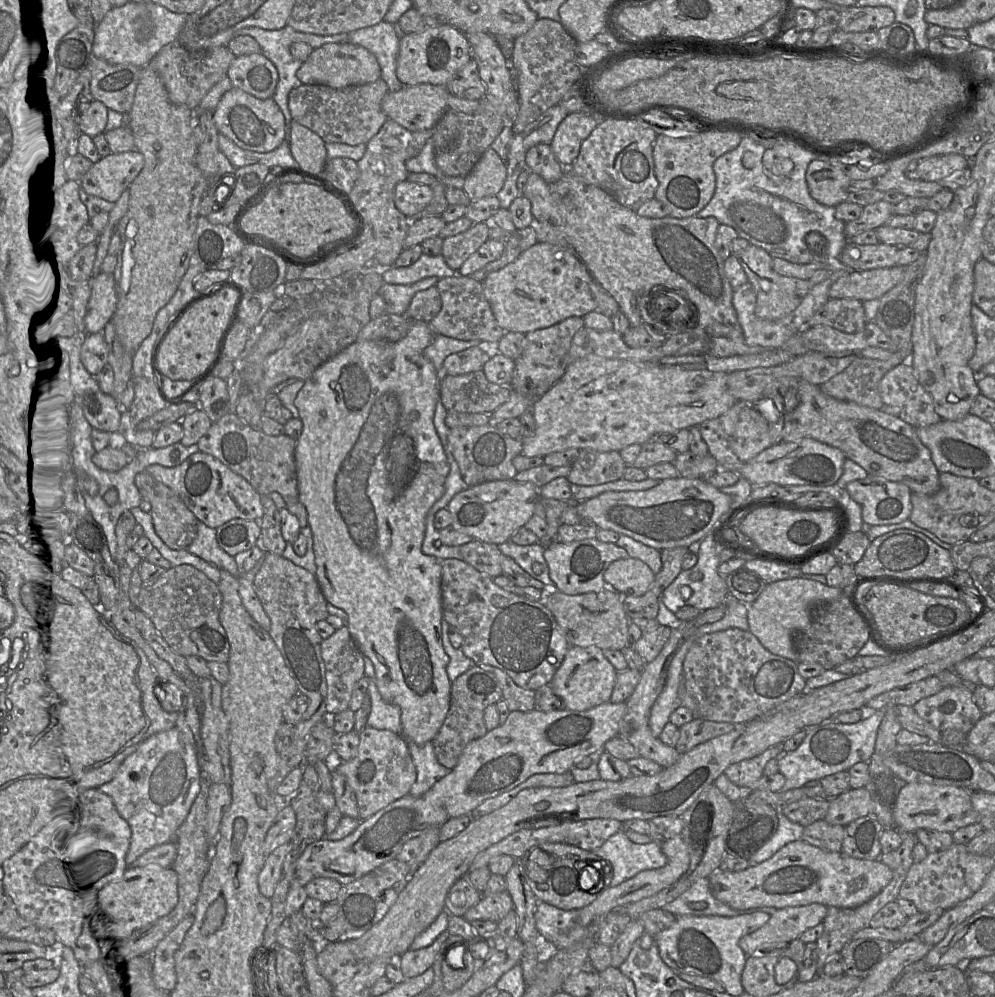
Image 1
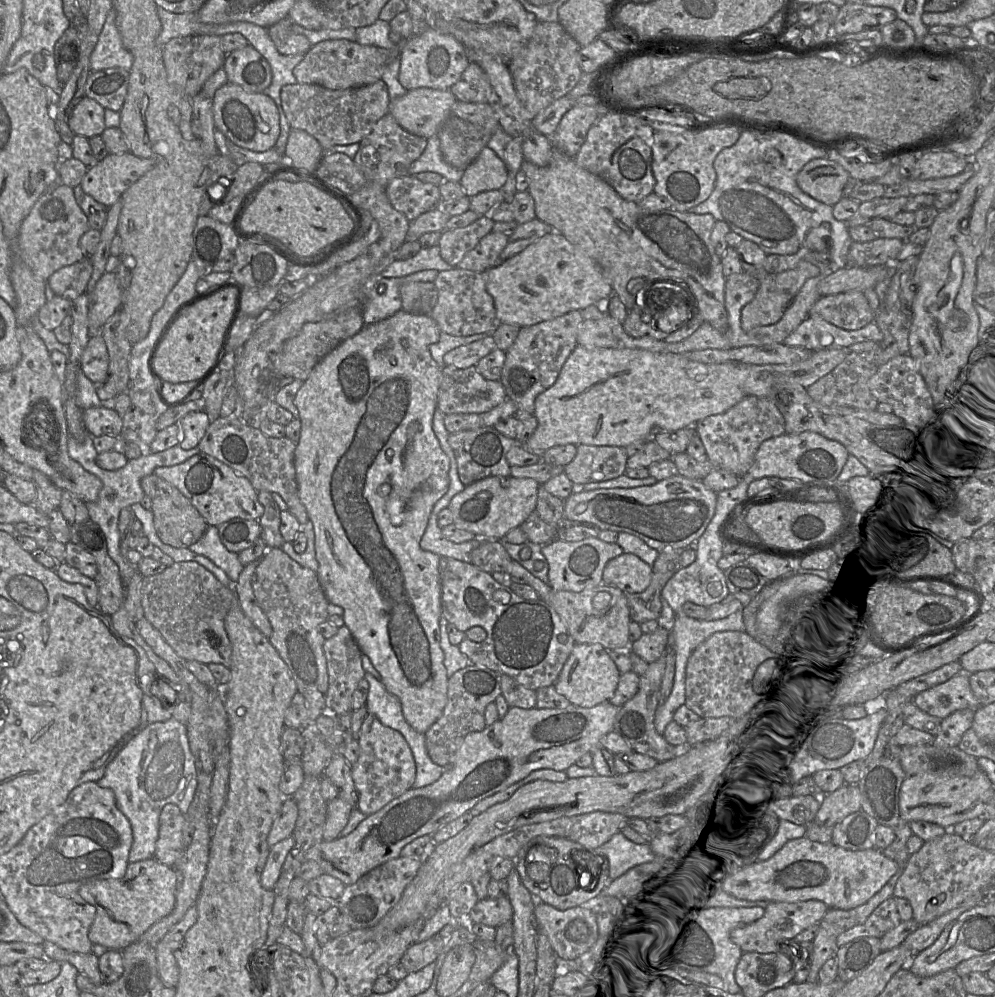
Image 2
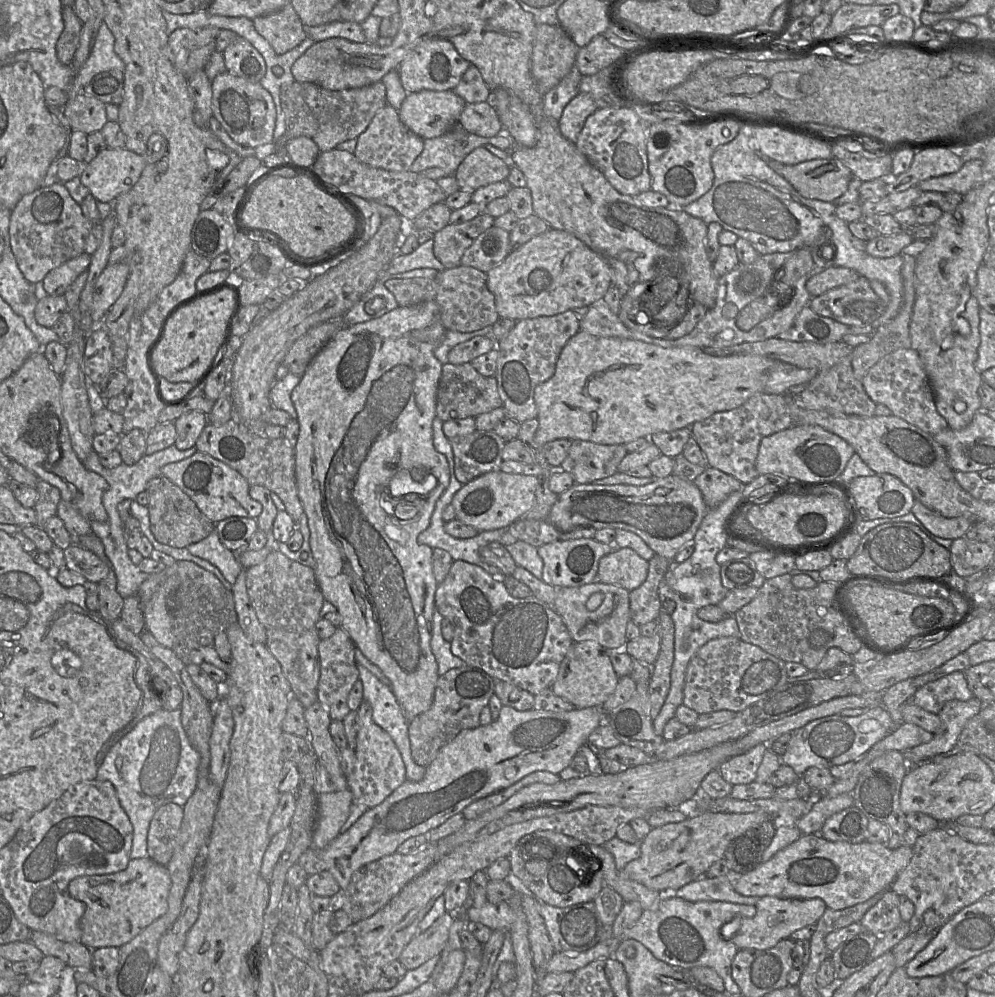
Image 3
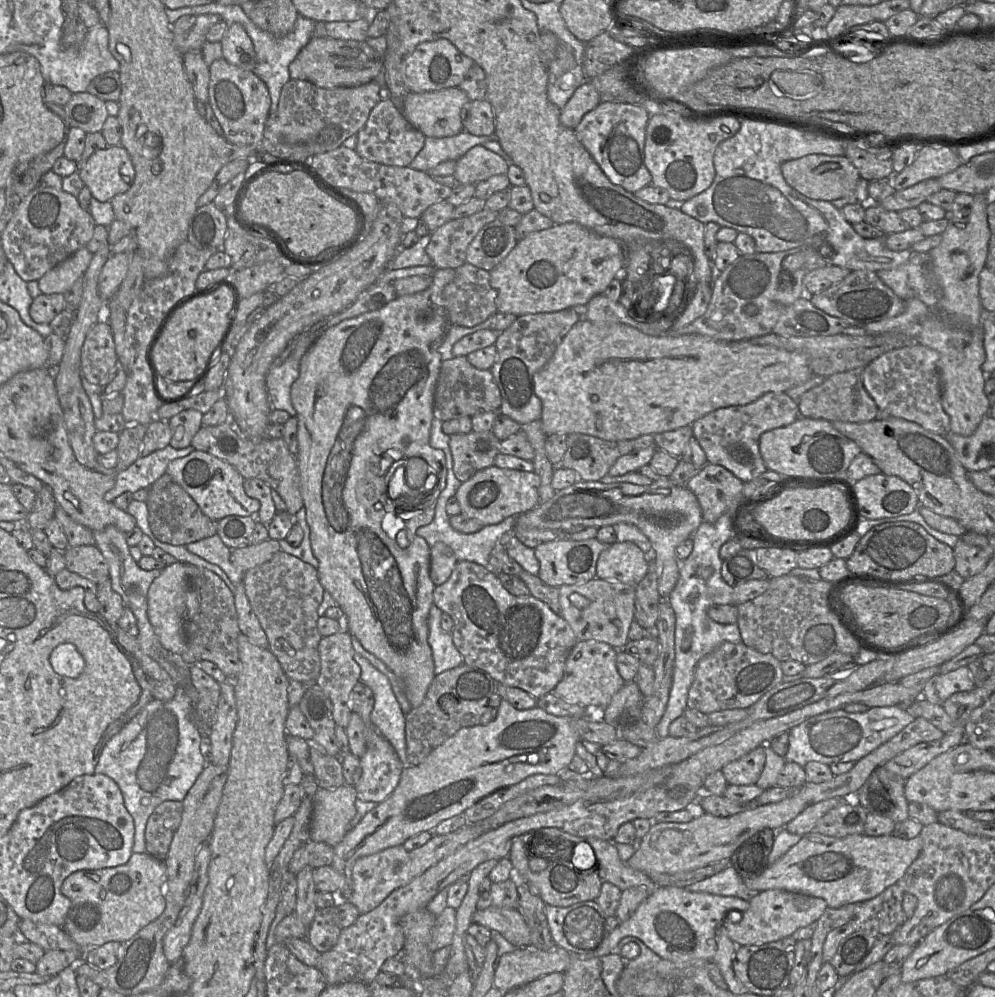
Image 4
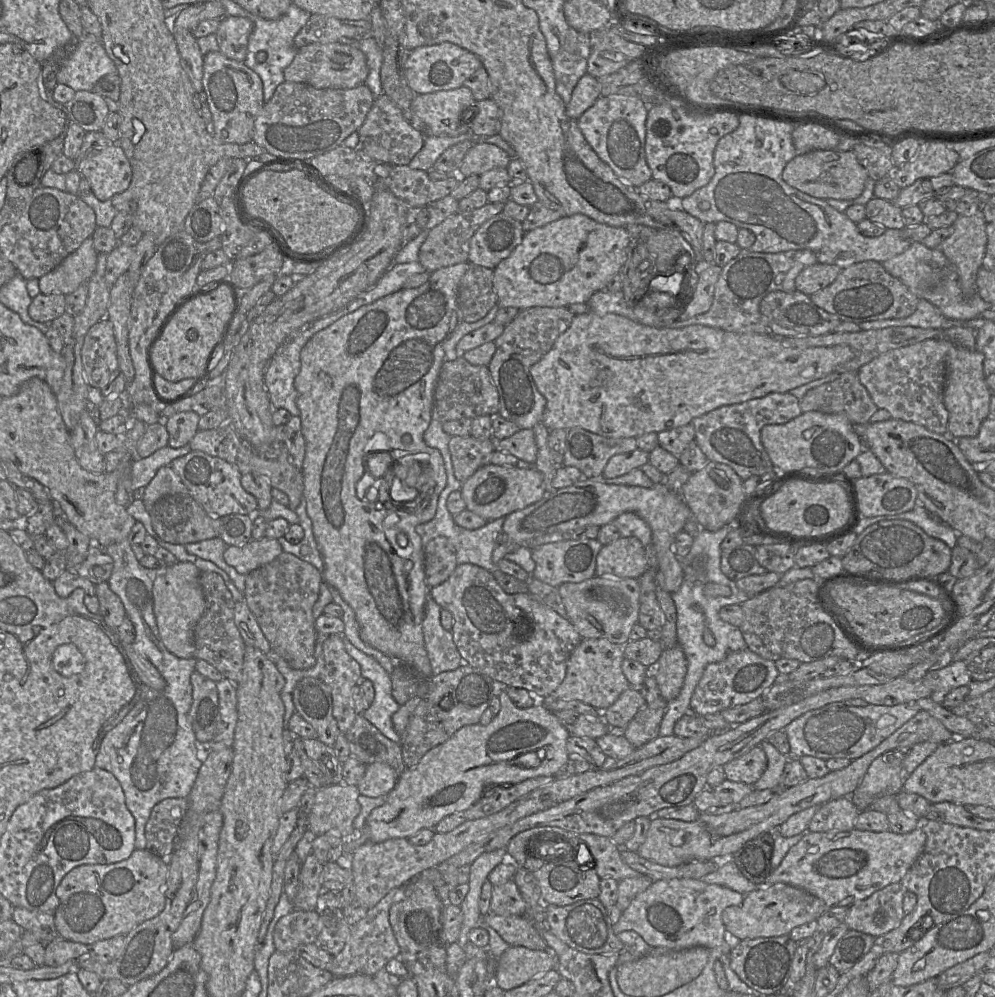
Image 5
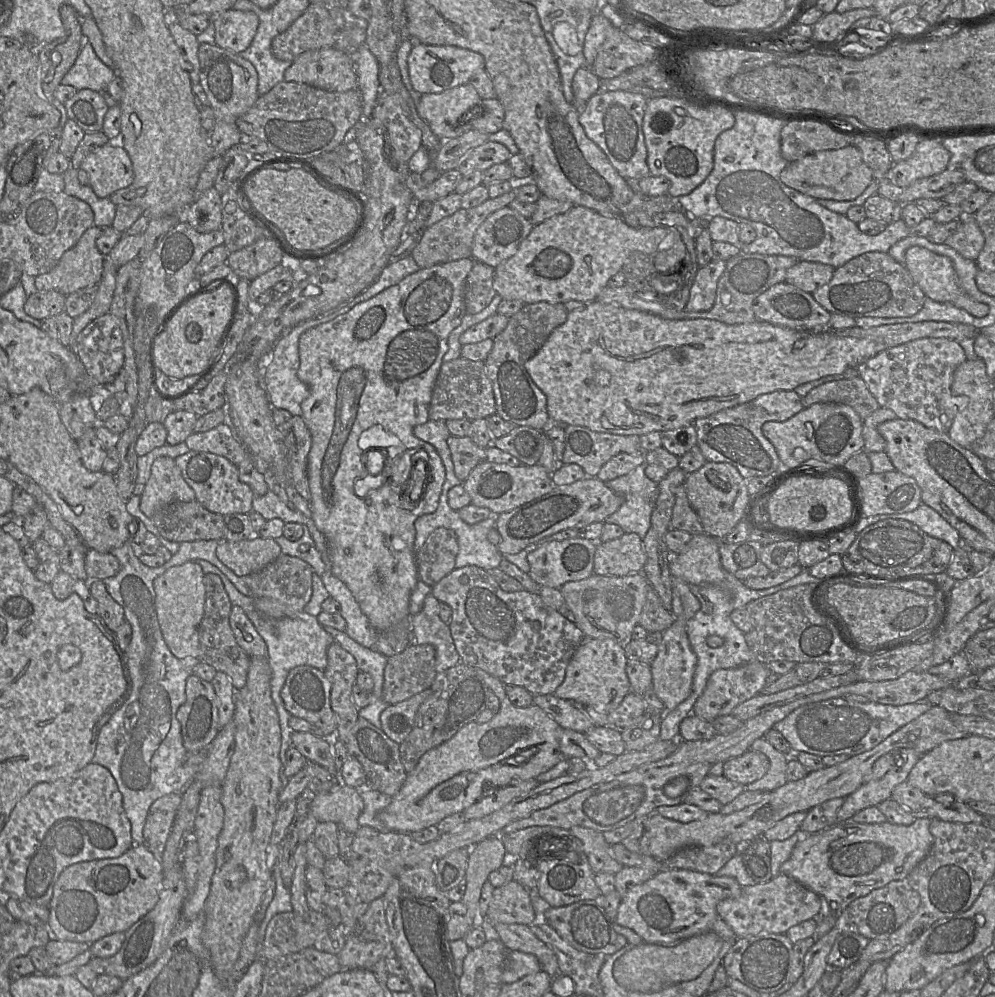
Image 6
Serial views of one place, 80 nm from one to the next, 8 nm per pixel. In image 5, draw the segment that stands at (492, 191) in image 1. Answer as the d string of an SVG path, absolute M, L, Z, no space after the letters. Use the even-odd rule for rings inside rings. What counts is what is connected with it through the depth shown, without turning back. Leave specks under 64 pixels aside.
M476 142L462 160L457 174L461 178L480 176L494 168L506 168L510 160L509 155L496 145Z

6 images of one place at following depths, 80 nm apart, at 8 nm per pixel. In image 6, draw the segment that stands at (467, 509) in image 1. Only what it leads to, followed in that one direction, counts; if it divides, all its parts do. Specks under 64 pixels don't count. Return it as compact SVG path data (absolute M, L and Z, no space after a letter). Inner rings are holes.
M479 463L462 483L471 503L488 508L493 515L508 512L549 493L553 488L551 474L541 465L510 466L505 463Z

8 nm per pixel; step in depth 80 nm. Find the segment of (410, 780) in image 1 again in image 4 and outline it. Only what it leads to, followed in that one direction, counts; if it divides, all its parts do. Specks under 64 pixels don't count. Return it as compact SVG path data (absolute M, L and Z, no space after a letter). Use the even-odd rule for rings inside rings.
M365 686L362 693L361 709L358 714L366 725L366 751L363 756L360 757L362 774L354 787L356 789L358 799L379 804L395 790L399 783L404 767L394 747L371 722L370 714L373 709L373 705L373 692L369 687Z

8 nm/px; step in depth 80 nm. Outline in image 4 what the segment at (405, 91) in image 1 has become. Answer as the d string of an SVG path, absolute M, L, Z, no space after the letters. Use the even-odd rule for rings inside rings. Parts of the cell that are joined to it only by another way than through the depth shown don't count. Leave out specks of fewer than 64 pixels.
M459 87L408 93L402 101L404 117L425 137L448 137L463 128L462 111L470 99Z

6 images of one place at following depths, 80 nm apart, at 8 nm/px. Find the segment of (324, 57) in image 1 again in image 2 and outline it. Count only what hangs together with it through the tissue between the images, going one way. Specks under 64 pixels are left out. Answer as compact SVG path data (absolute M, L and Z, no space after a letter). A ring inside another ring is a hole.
M347 39L325 40L313 45L303 60L293 69L293 74L300 84L317 84L330 90L342 90L372 84L381 79L385 68L396 58L401 58L402 44L398 43L391 49L362 45Z

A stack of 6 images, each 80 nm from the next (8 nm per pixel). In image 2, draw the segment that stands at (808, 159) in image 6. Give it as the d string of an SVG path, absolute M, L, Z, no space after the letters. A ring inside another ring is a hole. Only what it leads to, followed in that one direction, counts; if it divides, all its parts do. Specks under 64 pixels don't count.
M816 158L804 165L796 181L800 189L810 197L834 206L844 196L849 174L834 160Z

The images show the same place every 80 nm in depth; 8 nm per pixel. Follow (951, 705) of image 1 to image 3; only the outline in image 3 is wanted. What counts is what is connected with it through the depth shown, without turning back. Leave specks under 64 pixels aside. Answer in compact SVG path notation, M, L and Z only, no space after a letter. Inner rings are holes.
M956 671L918 688L913 703L939 714L946 702L968 701L973 697L975 696L968 686L965 671Z

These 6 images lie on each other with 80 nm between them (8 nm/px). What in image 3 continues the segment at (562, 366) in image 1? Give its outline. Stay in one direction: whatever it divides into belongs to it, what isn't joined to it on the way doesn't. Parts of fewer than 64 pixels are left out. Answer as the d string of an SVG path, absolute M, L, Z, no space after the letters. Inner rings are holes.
M567 310L553 316L519 320L505 337L496 342L499 356L494 377L506 417L520 424L537 418L535 387L554 375L563 347L580 330L580 319L573 310Z

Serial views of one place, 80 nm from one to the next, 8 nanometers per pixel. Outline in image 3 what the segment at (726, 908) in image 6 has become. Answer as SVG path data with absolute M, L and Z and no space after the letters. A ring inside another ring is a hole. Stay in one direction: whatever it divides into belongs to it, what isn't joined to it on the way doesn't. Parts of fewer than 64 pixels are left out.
M764 896L764 897L760 897L758 902L755 905L756 907L756 914L754 917L752 918L741 918L738 922L733 922L733 925L730 923L727 923L727 925L730 925L730 927L726 928L724 930L724 927L722 928L722 935L725 937L725 935L727 934L728 939L733 942L738 948L740 949L757 949L757 950L766 950L769 948L774 947L779 941L783 940L783 939L787 939L791 936L791 934L797 930L800 930L806 926L812 925L812 924L816 924L818 922L818 920L822 917L822 915L824 914L827 906L825 904L825 902L820 899L820 898L812 898L812 899L783 899L783 898L777 898L777 897L773 897L773 896Z

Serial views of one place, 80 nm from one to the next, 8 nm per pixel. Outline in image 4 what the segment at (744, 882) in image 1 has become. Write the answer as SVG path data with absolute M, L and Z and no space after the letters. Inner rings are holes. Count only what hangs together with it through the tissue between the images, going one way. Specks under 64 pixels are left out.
M812 831L802 836L797 844L769 865L761 875L745 879L744 882L753 891L781 889L822 898L829 908L839 908L852 903L863 903L896 884L919 856L922 847L923 840L920 835L912 839L903 839L894 834L876 837L865 834L831 837Z

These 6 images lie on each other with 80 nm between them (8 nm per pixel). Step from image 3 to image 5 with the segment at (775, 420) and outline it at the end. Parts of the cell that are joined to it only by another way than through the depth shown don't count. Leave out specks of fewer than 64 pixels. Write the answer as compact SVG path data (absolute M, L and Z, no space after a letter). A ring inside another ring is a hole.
M789 392L769 393L764 397L751 399L739 404L725 405L693 419L695 441L709 461L730 466L743 480L753 475L763 475L775 469L761 442L761 429L765 425L785 424L802 414L799 399Z

